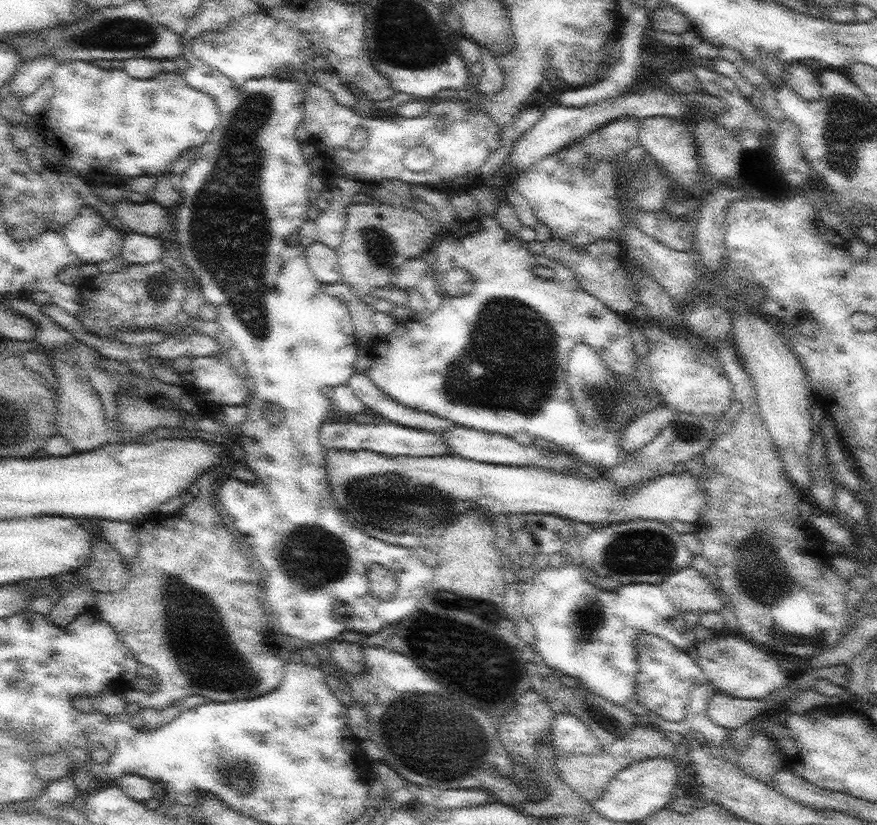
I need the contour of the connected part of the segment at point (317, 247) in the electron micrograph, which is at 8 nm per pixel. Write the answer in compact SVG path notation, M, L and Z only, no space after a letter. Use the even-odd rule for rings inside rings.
M314 242L306 250L308 264L314 275L324 284L341 282L340 265L335 248L321 242Z

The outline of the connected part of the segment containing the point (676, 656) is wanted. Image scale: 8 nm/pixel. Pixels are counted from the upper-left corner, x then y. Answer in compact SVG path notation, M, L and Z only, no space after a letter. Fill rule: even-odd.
M642 634L636 642L639 671L636 677L635 695L638 702L651 710L655 719L680 722L687 713L698 684L706 684L708 677L680 645L671 644L656 634Z

